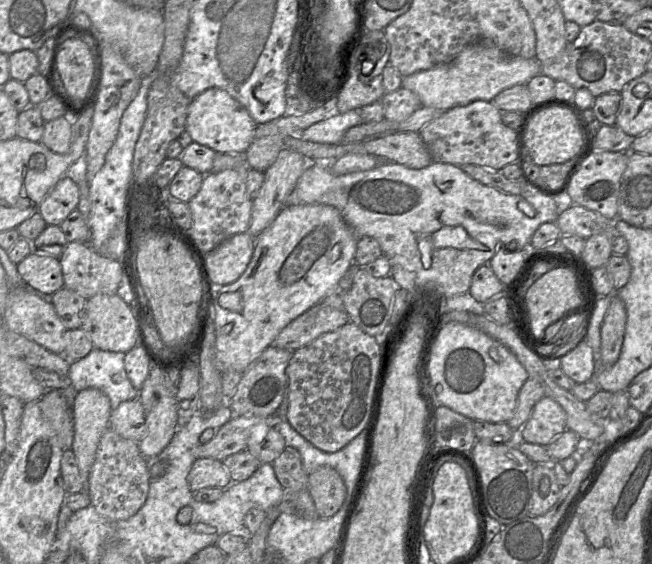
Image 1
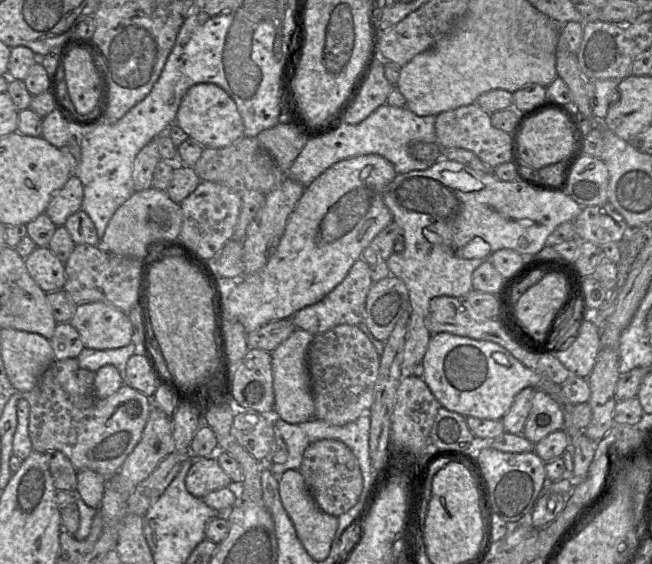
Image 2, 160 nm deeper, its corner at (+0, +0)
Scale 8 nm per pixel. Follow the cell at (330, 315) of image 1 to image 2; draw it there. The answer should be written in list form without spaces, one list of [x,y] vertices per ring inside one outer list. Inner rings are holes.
[[[290,319],[269,322],[246,335],[248,349],[261,349],[272,353],[297,327]]]

